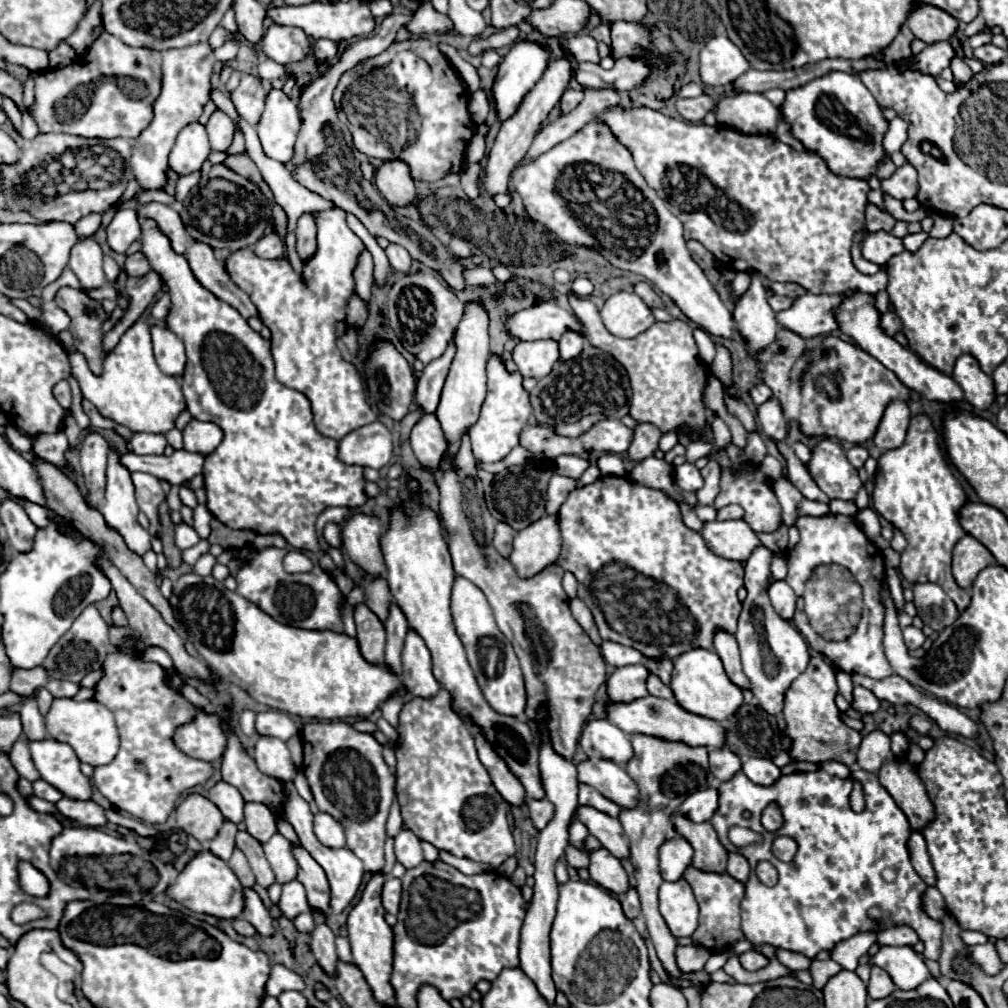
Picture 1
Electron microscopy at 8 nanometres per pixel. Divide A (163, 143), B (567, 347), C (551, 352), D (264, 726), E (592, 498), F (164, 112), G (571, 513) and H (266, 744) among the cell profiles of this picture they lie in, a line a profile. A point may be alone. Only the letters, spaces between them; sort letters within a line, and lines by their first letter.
A F
B
C
D
E G
H

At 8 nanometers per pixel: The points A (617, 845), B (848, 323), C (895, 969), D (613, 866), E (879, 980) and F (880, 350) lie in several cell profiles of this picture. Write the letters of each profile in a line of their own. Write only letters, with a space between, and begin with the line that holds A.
A
B F
C
D
E

